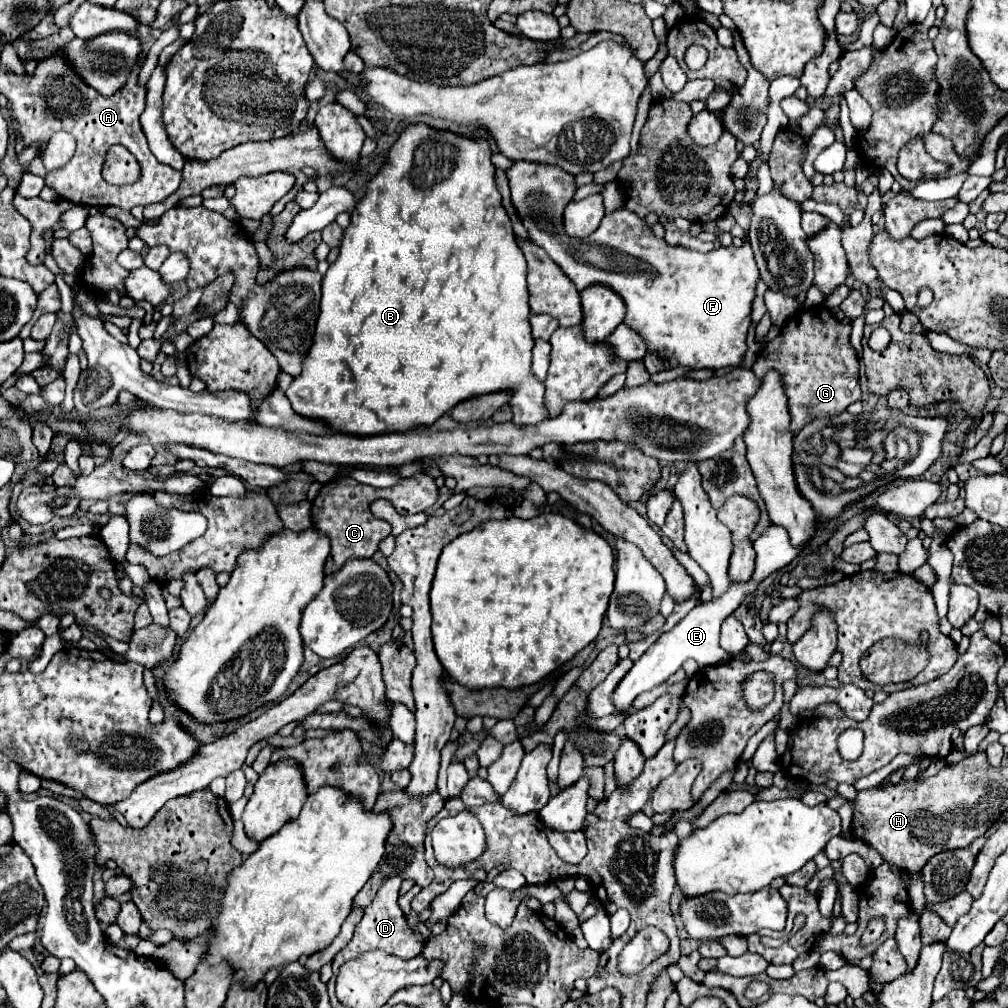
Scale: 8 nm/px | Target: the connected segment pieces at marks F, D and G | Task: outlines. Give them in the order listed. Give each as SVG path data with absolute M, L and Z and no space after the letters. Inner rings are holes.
M516 161L506 169L512 205L526 227L528 239L542 247L548 257L564 271L564 275L576 285L578 291L592 287L596 283L608 285L614 293L624 299L626 317L624 323L640 333L650 353L658 353L660 359L668 361L672 367L690 367L690 369L720 369L720 367L740 367L746 353L746 337L750 327L750 305L756 295L756 281L760 273L756 269L754 253L750 245L742 247L720 247L710 253L700 253L686 249L682 245L670 245L664 239L656 237L644 219L636 213L620 207L612 217L604 219L604 227L598 227L590 237L572 239L564 233L564 205L576 193L574 175L564 173L558 165L546 165L536 161Z
M394 875L394 877L388 877L388 879L380 885L380 889L378 889L378 893L376 893L372 905L364 909L364 915L362 915L360 923L356 925L356 931L354 931L352 941L344 947L344 951L340 951L340 953L334 957L334 961L332 961L332 971L334 971L334 975L338 973L338 967L340 967L344 961L348 961L348 959L352 959L352 957L356 957L356 955L360 955L362 951L368 951L368 949L384 949L384 951L388 951L388 953L400 957L400 959L412 959L412 957L418 957L418 955L422 953L422 943L420 943L420 939L416 937L416 931L408 927L406 917L404 917L404 913L398 909L398 903L396 903L396 901L398 901L400 883L402 883L402 877Z
M824 305L806 307L786 321L780 335L760 351L756 363L752 365L758 379L762 379L770 369L782 373L792 417L792 433L798 433L816 417L832 417L844 411L850 403L860 401L858 357L850 345L850 331L852 325L838 323Z

